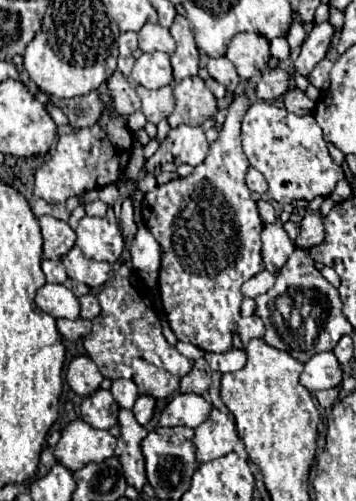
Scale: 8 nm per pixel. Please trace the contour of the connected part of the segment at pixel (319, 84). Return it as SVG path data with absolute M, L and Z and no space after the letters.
M321 60L315 68L313 68L313 72L307 76L309 78L309 82L315 86L315 88L319 88L319 90L327 90L329 88L329 70L333 68L333 62L331 60Z

